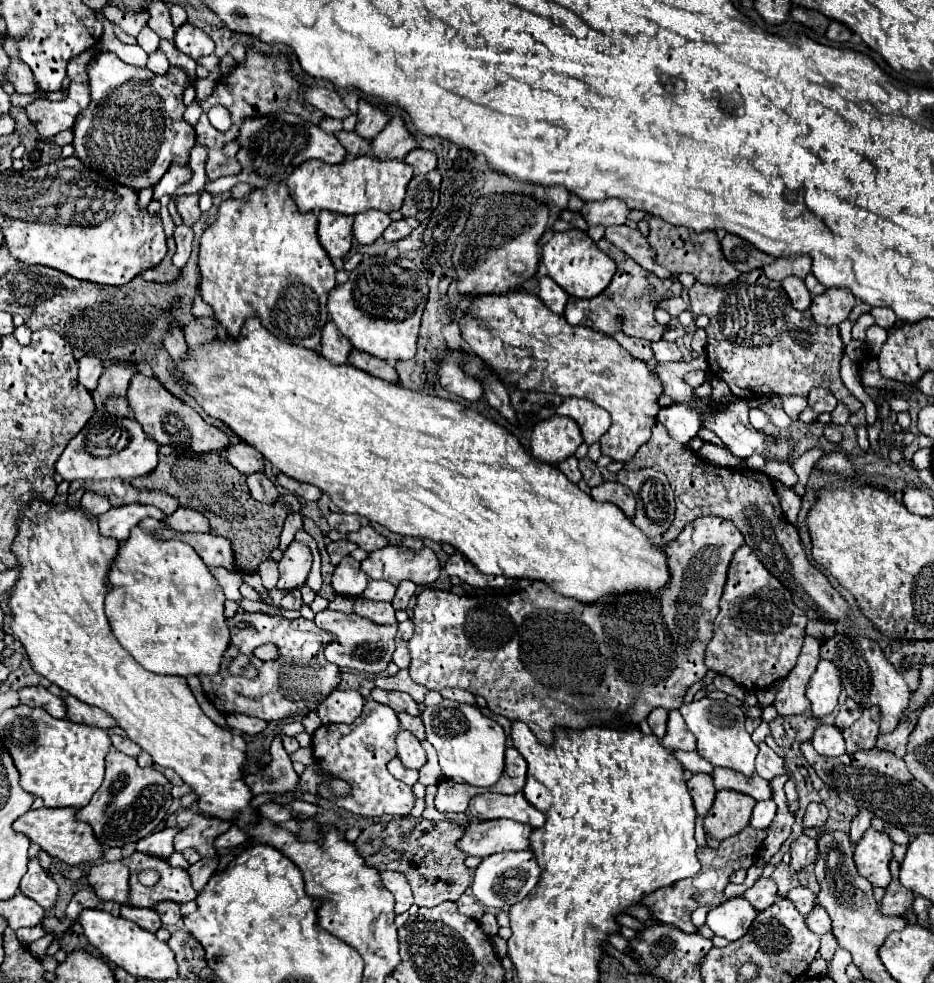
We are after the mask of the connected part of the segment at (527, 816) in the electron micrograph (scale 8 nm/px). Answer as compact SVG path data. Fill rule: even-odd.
M522 792L518 794L480 794L470 800L470 814L476 820L494 820L494 818L512 818L516 822L528 824L532 828L542 828L546 818L536 810Z

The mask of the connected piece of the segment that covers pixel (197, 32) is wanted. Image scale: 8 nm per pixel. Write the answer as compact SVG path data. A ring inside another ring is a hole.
M190 22L182 24L182 26L176 30L174 44L176 44L178 50L182 50L184 54L192 56L194 60L198 60L198 58L208 56L208 54L214 52L214 42L210 40L210 36L204 34L200 28L192 26Z

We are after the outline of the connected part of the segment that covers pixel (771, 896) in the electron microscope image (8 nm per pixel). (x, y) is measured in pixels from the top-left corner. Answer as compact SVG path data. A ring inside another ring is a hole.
M758 878L756 884L752 888L748 888L744 892L744 898L758 910L766 910L768 906L772 906L776 902L776 884L772 882L772 878Z

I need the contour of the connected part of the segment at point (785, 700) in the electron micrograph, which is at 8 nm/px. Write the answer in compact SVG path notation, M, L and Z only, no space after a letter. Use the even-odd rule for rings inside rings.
M805 636L796 666L784 678L780 690L776 690L776 698L772 706L778 710L778 714L810 714L808 712L810 706L804 690L812 678L812 672L820 662L820 646L822 646L820 640Z

